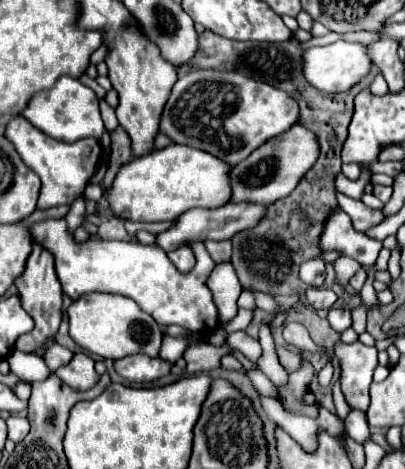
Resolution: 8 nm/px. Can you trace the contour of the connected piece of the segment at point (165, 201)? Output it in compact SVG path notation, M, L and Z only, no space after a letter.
M169 144L123 164L113 184L103 190L103 198L111 214L123 222L171 222L191 208L219 208L227 204L231 196L231 190L227 190L227 170L231 170L231 166L219 162L213 154L191 146Z

